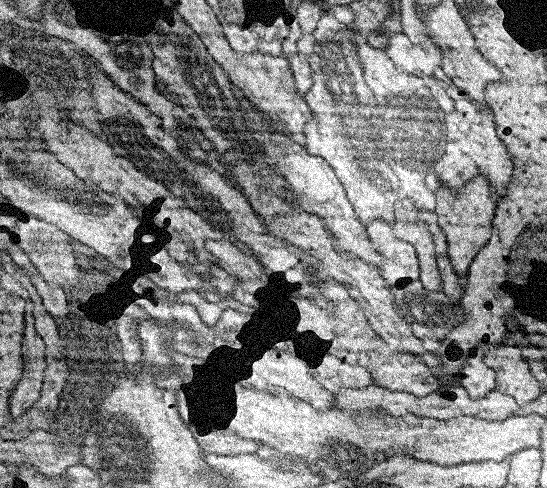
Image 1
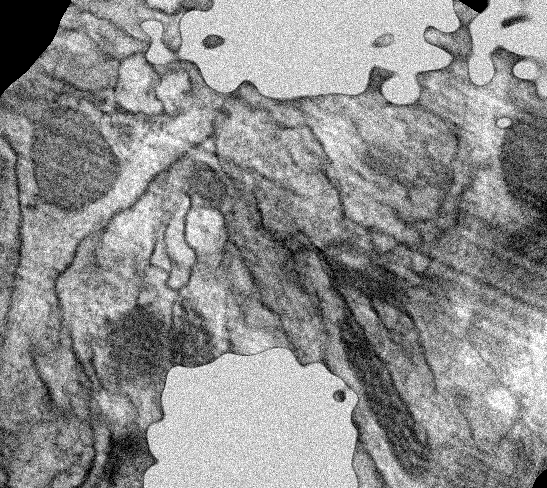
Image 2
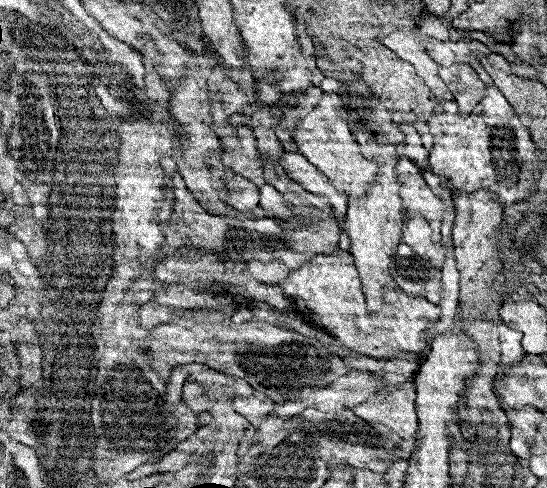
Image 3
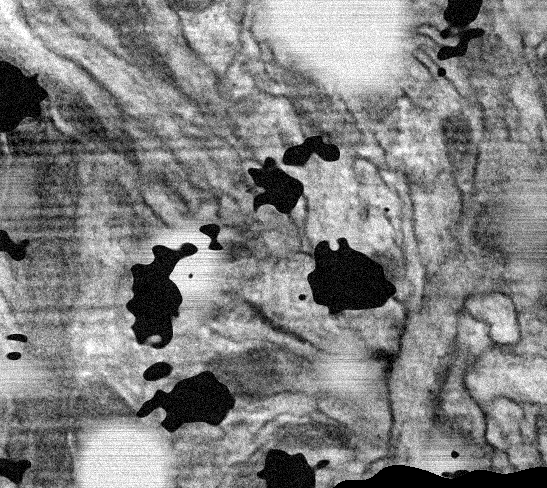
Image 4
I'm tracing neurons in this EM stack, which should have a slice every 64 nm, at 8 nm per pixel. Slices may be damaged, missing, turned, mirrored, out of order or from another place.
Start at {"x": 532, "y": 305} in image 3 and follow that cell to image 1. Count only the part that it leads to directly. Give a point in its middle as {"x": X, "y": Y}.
{"x": 514, "y": 378}

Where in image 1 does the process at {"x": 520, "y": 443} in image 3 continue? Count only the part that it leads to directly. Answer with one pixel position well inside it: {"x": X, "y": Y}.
{"x": 523, "y": 481}

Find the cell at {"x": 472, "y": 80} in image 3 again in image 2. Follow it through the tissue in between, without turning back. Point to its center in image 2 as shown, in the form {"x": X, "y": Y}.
{"x": 102, "y": 361}

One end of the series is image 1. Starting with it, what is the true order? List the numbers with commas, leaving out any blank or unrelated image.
1, 2, 4, 3

